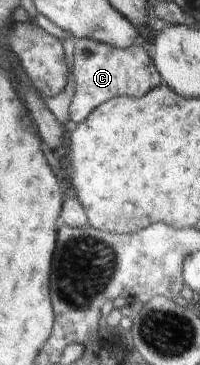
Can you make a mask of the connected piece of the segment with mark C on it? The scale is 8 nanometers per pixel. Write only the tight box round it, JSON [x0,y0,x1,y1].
[69,37,162,126]

